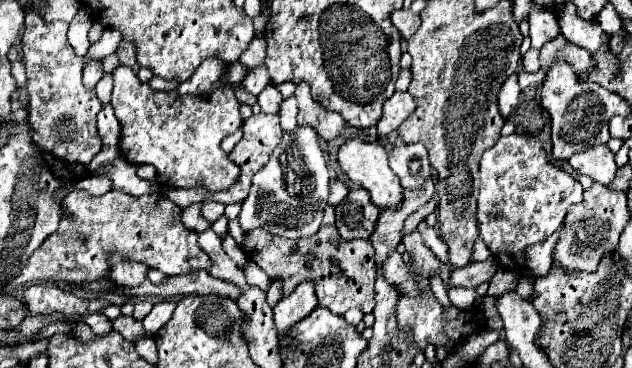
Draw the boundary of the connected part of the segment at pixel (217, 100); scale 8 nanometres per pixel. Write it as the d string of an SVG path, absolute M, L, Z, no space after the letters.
M119 66L113 72L113 96L111 106L121 124L121 156L129 164L153 164L157 168L157 180L167 188L191 188L197 184L205 184L211 192L227 190L239 176L239 166L229 160L229 156L221 150L221 140L239 130L243 124L239 102L235 98L233 86L227 84L215 90L209 96L179 96L179 92L155 92L149 84L143 84L137 78L137 72L127 66Z

